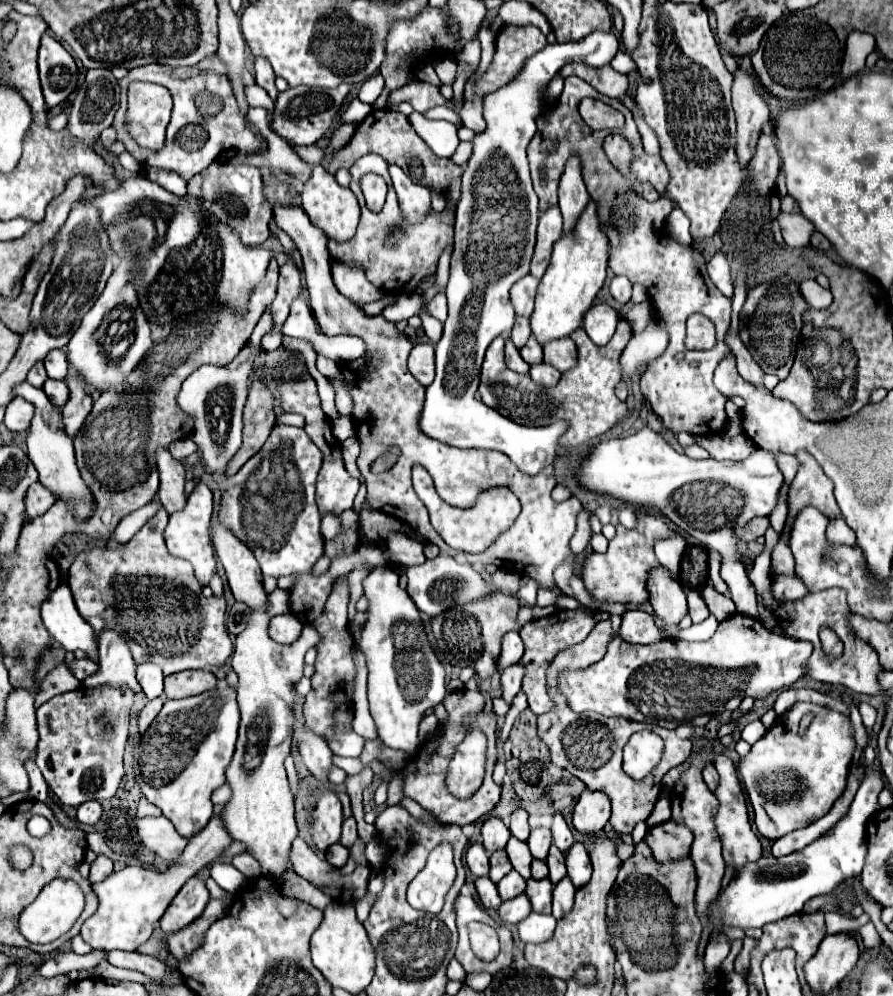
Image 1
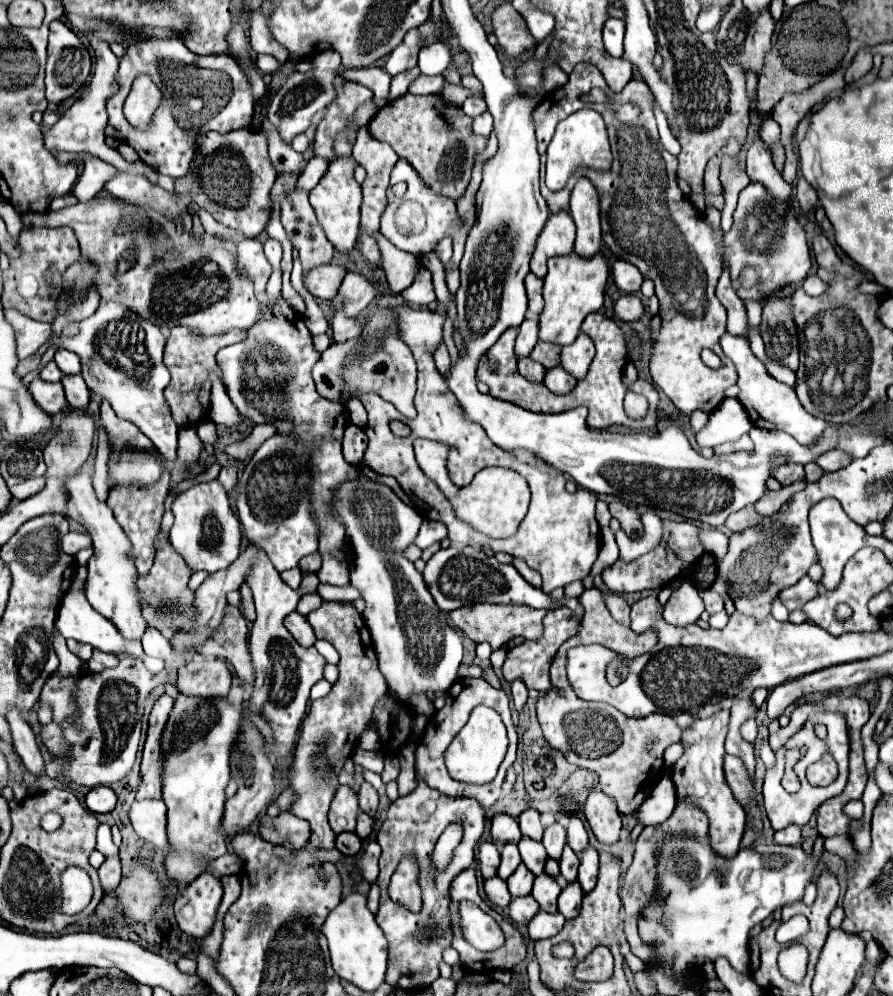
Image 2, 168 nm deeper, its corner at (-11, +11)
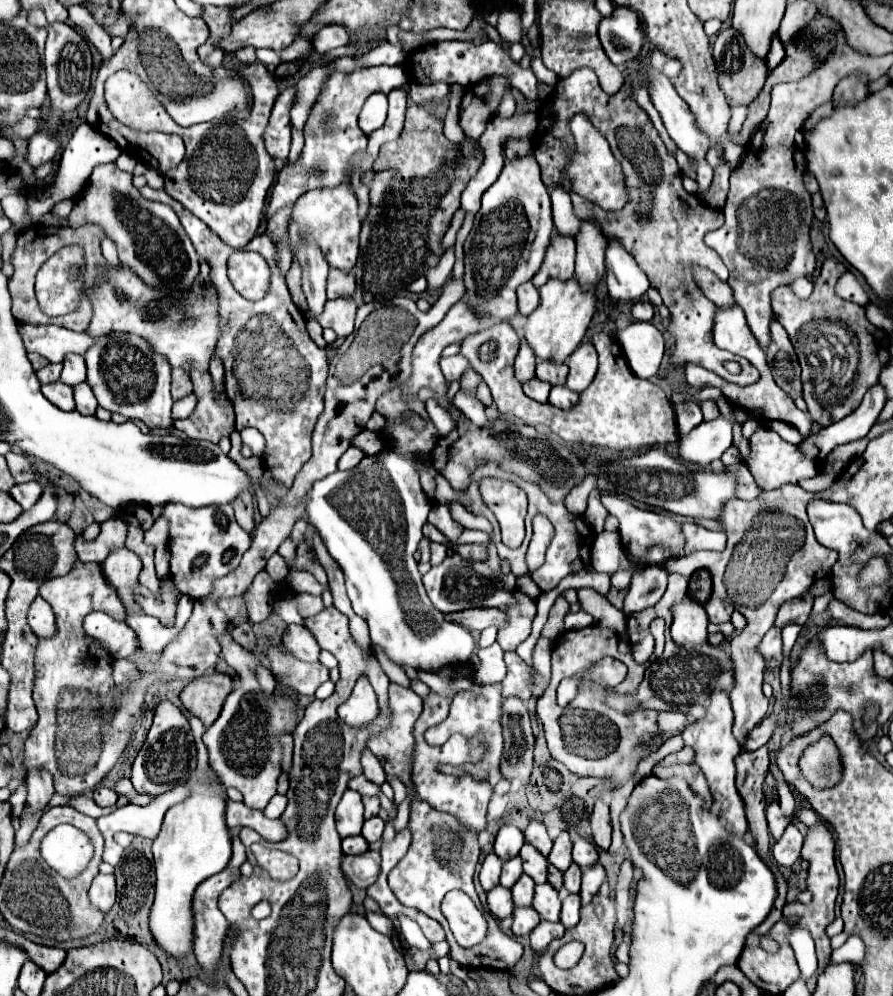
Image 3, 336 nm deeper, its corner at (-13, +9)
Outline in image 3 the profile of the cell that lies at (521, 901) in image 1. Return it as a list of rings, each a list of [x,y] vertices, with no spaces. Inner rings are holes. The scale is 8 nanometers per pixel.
[[[531,906],[529,908],[515,908],[511,930],[515,936],[527,936],[539,922],[541,922],[541,918]]]

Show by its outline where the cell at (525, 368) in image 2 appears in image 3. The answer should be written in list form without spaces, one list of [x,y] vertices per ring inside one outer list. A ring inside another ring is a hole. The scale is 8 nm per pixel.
[[[533,378],[531,382],[527,382],[527,384],[523,386],[523,392],[525,392],[529,398],[537,400],[537,402],[547,402],[549,390],[551,390],[551,386],[549,386],[547,382],[537,380],[537,378]]]

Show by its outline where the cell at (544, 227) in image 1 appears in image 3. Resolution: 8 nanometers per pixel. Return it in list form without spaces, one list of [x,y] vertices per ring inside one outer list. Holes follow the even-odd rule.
[[[555,236],[551,246],[547,248],[545,262],[531,280],[535,288],[541,288],[549,278],[569,280],[573,276],[575,262],[575,240],[567,236]]]

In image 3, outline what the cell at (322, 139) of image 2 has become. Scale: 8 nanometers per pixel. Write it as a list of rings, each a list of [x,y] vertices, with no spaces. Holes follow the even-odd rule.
[[[371,66],[371,68],[357,68],[353,72],[341,72],[341,70],[331,70],[331,76],[325,80],[315,106],[309,112],[309,118],[305,122],[305,148],[301,152],[301,158],[293,164],[285,164],[277,176],[277,182],[271,192],[269,208],[265,218],[269,220],[275,210],[281,210],[283,206],[291,206],[299,196],[303,196],[309,190],[315,188],[325,188],[325,186],[339,186],[349,180],[355,154],[363,152],[367,148],[367,136],[363,130],[357,126],[359,112],[363,108],[363,102],[373,94],[373,92],[384,92],[388,94],[391,90],[405,86],[407,84],[407,74],[403,66]],[[333,110],[335,112],[335,122],[333,130],[325,132],[323,130],[323,114]]]

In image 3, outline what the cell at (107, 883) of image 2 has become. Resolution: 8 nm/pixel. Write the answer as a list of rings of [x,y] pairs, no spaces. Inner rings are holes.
[[[99,874],[89,890],[89,900],[95,910],[101,910],[103,914],[111,910],[115,904],[115,876],[113,874]]]

